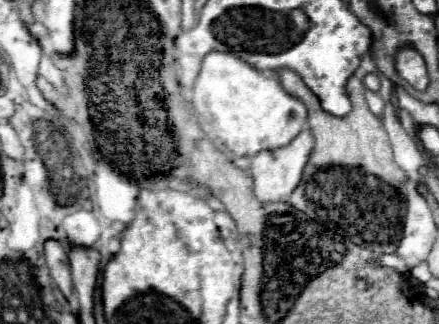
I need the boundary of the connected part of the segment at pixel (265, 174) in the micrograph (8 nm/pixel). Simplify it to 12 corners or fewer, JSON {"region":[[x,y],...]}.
{"region":[[309,110],[287,146],[261,150],[251,176],[261,202],[287,198],[303,178],[313,138]]}

